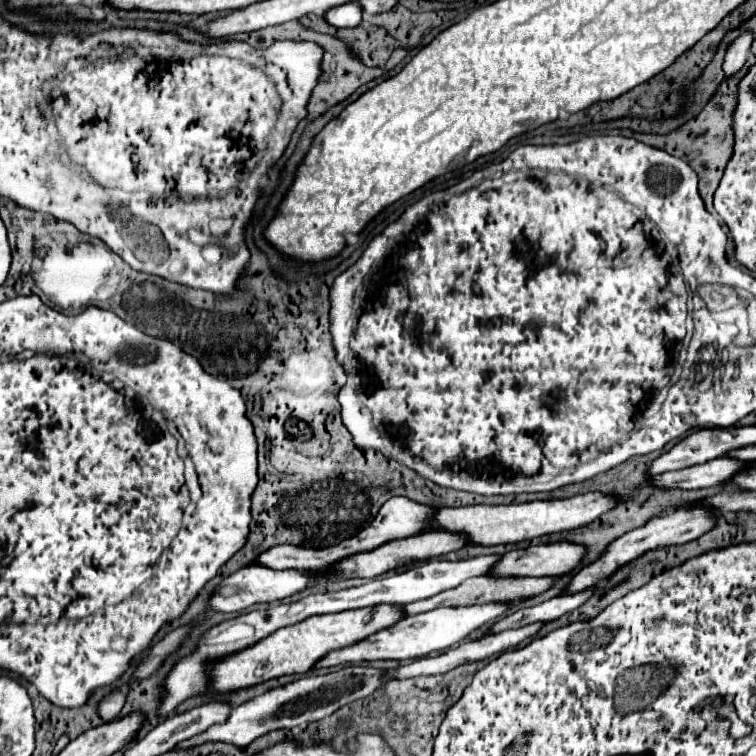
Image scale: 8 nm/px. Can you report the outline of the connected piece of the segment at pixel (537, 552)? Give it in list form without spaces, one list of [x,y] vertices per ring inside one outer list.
[[[548,543],[528,549],[514,549],[500,557],[492,569],[494,577],[552,577],[572,571],[586,549],[574,543]]]

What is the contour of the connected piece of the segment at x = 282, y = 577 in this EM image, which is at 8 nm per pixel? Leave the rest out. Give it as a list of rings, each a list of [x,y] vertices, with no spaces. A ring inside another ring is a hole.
[[[248,565],[240,571],[236,571],[234,575],[226,577],[214,591],[212,597],[208,601],[208,607],[212,611],[222,611],[222,613],[234,613],[234,611],[244,611],[248,607],[252,607],[254,603],[272,603],[272,601],[280,601],[284,597],[290,597],[310,585],[314,585],[314,571],[296,571],[296,569],[288,569],[288,571],[272,571],[268,567],[262,565]]]

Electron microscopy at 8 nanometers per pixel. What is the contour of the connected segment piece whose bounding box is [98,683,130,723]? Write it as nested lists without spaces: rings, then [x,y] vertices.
[[[124,683],[124,685],[120,685],[118,689],[114,689],[110,695],[106,695],[106,697],[100,701],[100,705],[98,705],[98,715],[100,715],[102,721],[108,723],[108,721],[114,721],[114,719],[118,717],[118,713],[120,713],[122,707],[124,707],[128,689],[130,689],[130,685]]]

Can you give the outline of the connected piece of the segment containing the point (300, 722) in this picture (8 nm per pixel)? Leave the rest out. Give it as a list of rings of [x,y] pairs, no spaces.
[[[364,665],[342,667],[340,671],[334,671],[328,675],[308,675],[308,677],[292,681],[284,687],[270,689],[264,695],[258,695],[258,697],[238,705],[236,709],[230,711],[230,715],[224,723],[216,723],[216,725],[208,727],[208,731],[200,733],[184,743],[178,743],[174,747],[174,751],[192,749],[202,743],[218,743],[218,741],[230,743],[236,747],[246,747],[254,739],[258,739],[270,731],[276,731],[276,729],[304,731],[308,727],[308,723],[320,721],[320,719],[332,715],[334,711],[338,711],[340,707],[344,707],[356,699],[372,695],[380,687],[382,687],[382,669],[372,669],[372,667],[364,667]]]

